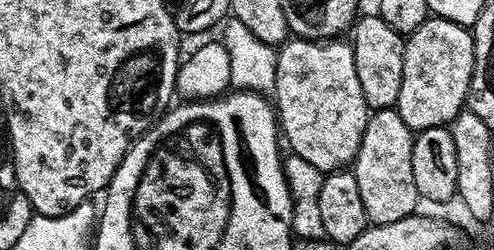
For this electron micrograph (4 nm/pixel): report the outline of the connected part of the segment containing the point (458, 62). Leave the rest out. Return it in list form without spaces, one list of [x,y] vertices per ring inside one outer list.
[[[429,16],[404,39],[402,89],[394,109],[414,132],[448,126],[465,109],[474,72],[474,40],[469,27]]]

